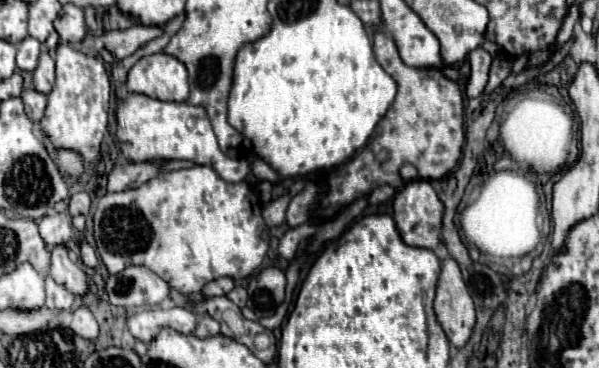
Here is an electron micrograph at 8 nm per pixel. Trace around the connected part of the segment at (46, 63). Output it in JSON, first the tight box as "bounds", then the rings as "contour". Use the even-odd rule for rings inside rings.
{"bounds":[32,50,54,94],"contour":[[[46,50],[40,54],[38,66],[32,72],[32,80],[34,80],[34,88],[42,94],[48,94],[54,86],[54,60]]]}

